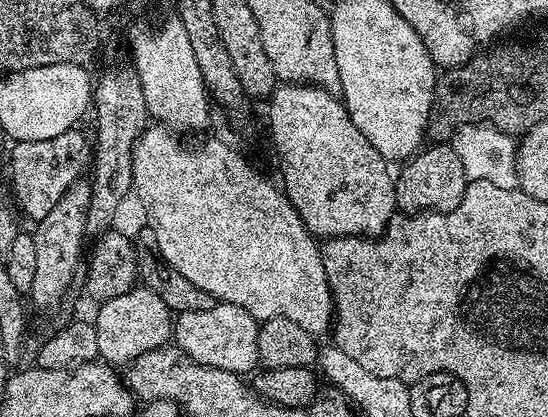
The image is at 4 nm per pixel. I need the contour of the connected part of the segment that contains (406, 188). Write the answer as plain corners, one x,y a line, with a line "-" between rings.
431,143
420,148
414,157
402,166
395,177
395,203
404,214
413,213
447,213
461,199
467,190
468,179
461,159
451,143

